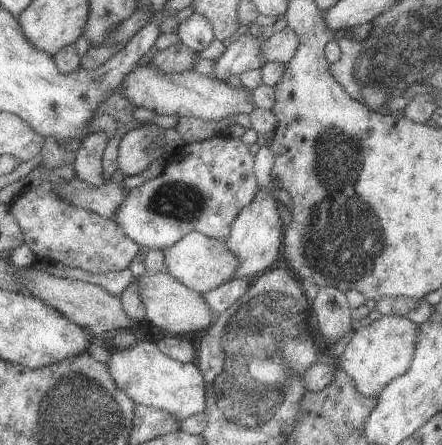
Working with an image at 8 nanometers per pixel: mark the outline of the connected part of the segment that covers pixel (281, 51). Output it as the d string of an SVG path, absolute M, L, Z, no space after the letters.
M288 27L279 33L269 32L265 41L261 41L261 55L267 62L289 64L299 47L299 37Z

